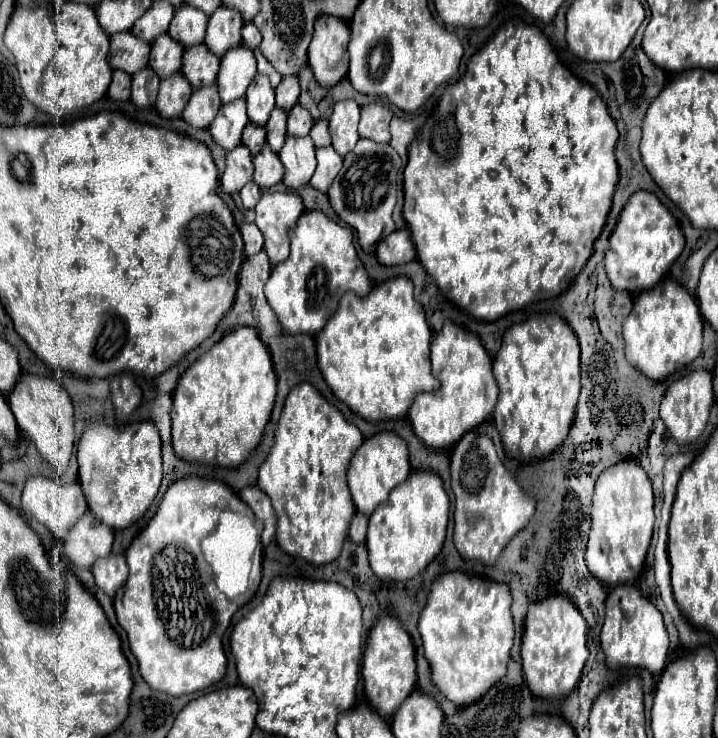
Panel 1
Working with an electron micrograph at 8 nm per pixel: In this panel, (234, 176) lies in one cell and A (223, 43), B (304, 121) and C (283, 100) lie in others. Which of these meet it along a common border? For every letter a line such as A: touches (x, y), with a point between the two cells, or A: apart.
A: apart
B: apart
C: apart

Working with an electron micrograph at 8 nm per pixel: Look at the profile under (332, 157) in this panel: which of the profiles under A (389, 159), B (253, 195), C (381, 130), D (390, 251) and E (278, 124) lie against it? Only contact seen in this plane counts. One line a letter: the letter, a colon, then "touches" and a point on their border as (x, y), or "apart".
A: touches (336, 175)
B: apart
C: apart
D: apart
E: apart

